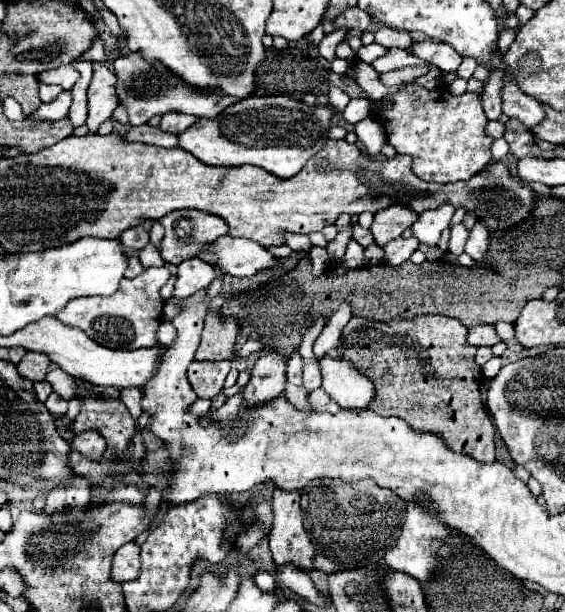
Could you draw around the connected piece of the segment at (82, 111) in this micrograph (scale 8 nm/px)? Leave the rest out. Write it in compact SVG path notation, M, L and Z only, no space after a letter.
M87 63L87 71L81 71L81 79L73 87L73 103L71 103L69 117L67 117L75 127L85 125L85 119L87 119L87 95L85 95L85 89L87 89L89 81L91 81L91 65Z

